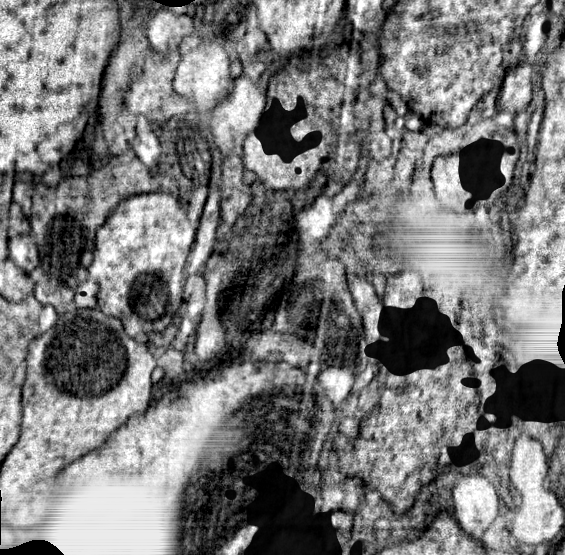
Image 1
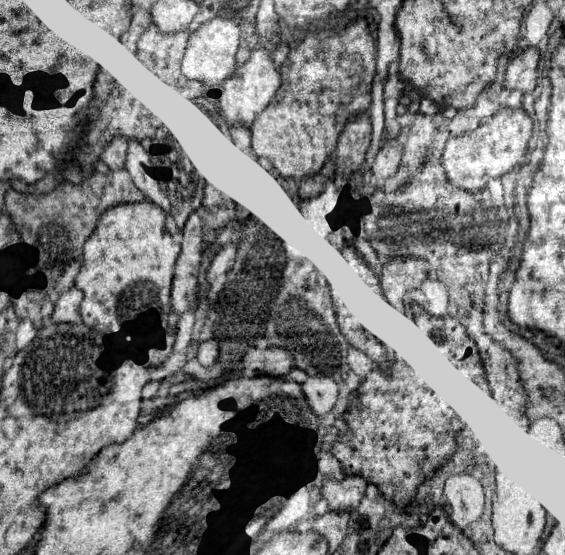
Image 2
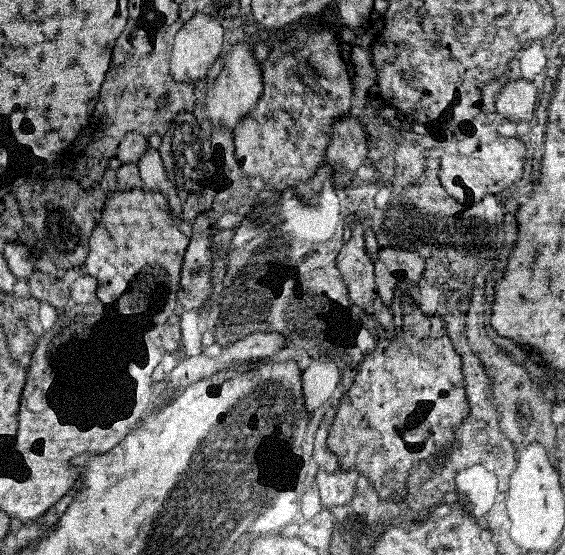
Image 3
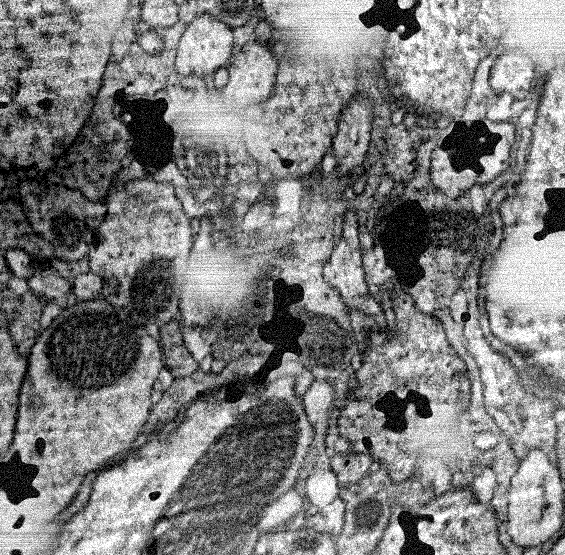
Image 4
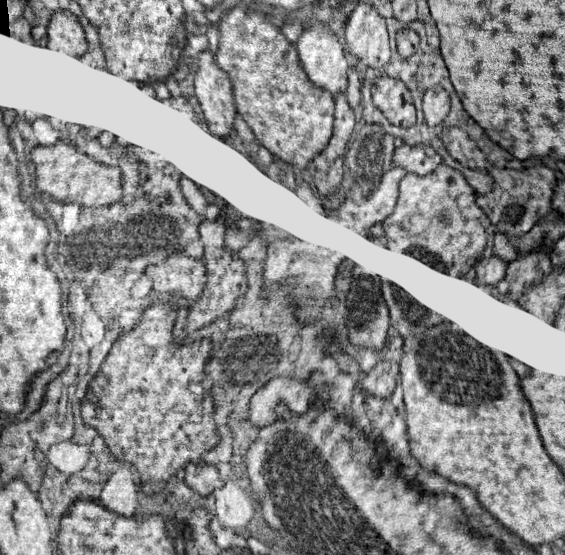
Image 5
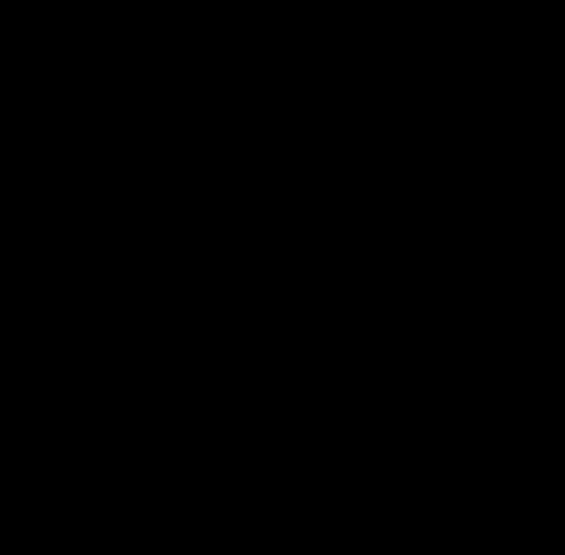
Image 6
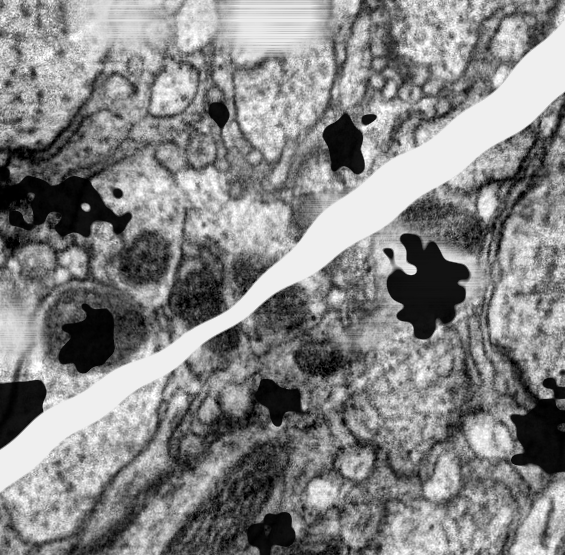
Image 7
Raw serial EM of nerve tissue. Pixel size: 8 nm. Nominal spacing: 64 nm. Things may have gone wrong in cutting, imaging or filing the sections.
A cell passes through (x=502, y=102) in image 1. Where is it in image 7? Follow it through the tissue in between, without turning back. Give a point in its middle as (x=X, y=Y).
(x=513, y=40)

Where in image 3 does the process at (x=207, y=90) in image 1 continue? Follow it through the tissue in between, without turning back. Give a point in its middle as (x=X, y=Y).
(x=199, y=44)

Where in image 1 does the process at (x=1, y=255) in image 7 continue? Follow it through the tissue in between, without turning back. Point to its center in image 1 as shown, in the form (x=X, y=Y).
(x=24, y=249)

